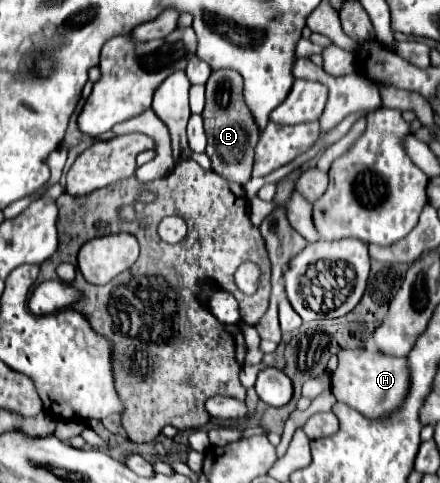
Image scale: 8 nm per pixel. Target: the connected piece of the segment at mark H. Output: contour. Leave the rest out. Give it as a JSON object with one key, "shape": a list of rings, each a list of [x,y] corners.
{"shape":[[[342,349],[338,353],[338,369],[332,373],[332,393],[340,403],[360,411],[368,419],[380,419],[380,415],[392,415],[404,395],[408,395],[408,359],[380,355],[374,349]]]}

